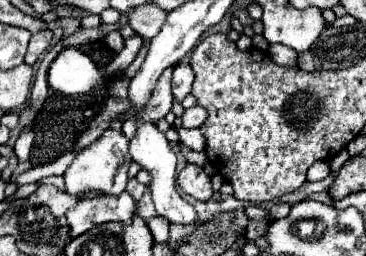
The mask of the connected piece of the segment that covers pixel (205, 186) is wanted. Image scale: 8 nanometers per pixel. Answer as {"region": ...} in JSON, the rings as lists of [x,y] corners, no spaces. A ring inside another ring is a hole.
{"region":[[[187,164],[179,174],[177,174],[177,184],[181,190],[197,200],[209,200],[213,190],[211,190],[211,178],[205,174],[205,170],[197,164]]]}

